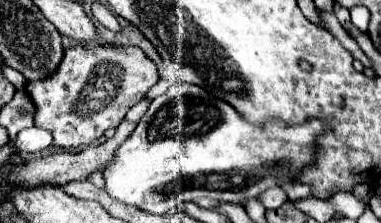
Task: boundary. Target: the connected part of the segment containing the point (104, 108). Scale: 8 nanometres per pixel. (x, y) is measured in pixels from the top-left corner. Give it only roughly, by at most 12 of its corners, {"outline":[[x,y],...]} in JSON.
{"outline":[[77,45],[27,83],[53,145],[91,145],[159,81],[139,47]]}

